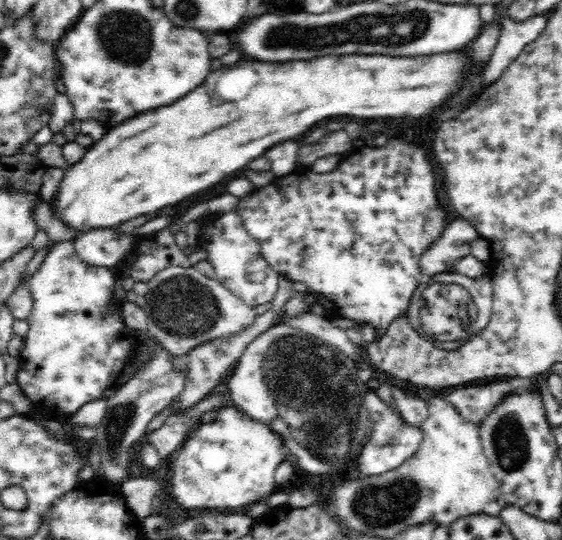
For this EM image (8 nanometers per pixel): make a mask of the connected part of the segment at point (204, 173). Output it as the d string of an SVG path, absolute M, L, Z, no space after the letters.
M459 48L445 53L437 53L433 57L387 57L387 55L337 55L329 54L326 56L316 57L312 60L291 60L284 62L268 62L263 60L239 60L237 63L227 67L222 65L218 72L209 75L201 86L189 91L187 95L181 97L181 100L173 101L171 105L164 105L155 109L148 109L144 112L138 112L135 117L120 121L119 124L109 127L105 134L99 140L88 147L84 157L71 167L67 168L64 179L60 183L60 192L58 196L58 213L54 214L57 218L61 218L66 225L73 227L78 231L78 235L92 229L109 229L113 225L121 225L133 217L137 217L146 213L159 212L167 205L173 205L183 201L189 195L199 193L201 189L211 187L215 183L219 183L225 179L227 175L231 175L247 167L253 159L257 159L259 155L263 155L267 149L271 149L277 143L295 139L297 135L303 135L305 131L309 131L315 123L331 119L331 117L359 117L359 119L375 119L375 117L383 117L383 119L427 119L431 115L435 115L439 109L444 109L447 103L464 91L465 85L471 81L471 75L475 71L484 73L485 64L479 64L477 60L471 58L469 48Z

